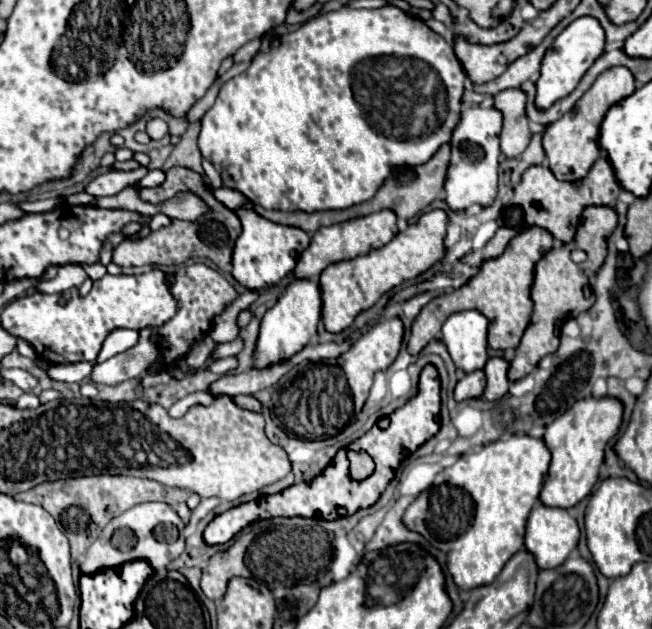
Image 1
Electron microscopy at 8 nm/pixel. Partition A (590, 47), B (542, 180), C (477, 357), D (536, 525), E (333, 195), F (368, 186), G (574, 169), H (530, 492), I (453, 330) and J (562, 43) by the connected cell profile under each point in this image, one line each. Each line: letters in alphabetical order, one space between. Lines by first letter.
A J
B
C I
D
E F
G
H

